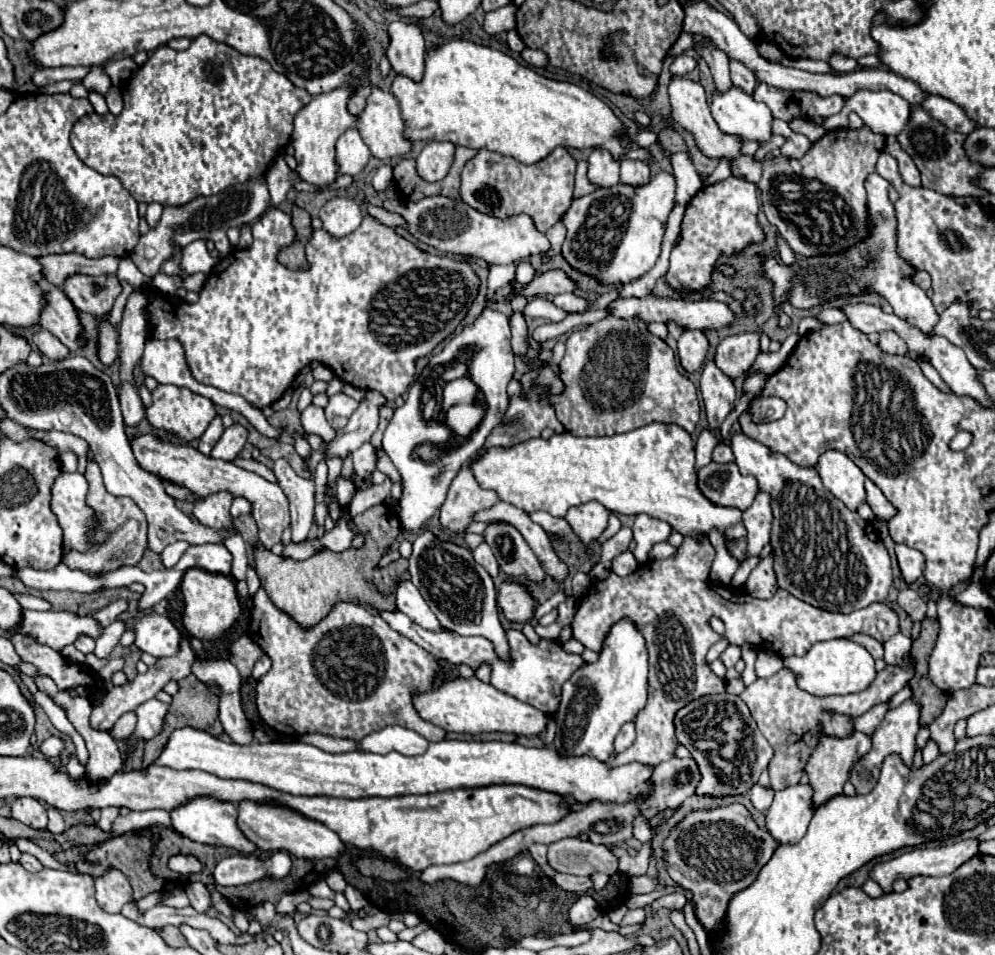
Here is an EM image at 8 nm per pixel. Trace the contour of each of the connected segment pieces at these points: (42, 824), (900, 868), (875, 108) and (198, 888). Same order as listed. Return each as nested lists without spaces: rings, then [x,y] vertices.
[[[19,797],[11,805],[11,811],[13,811],[13,819],[17,819],[33,829],[39,829],[39,831],[47,829],[47,811],[37,799]]]
[[[977,839],[959,840],[950,845],[937,847],[927,845],[923,848],[915,848],[913,851],[909,851],[909,853],[903,853],[903,855],[895,857],[895,859],[885,861],[885,863],[875,863],[873,871],[869,871],[869,879],[873,879],[875,883],[879,883],[885,893],[891,893],[895,879],[913,879],[917,875],[929,875],[929,877],[949,875],[959,865],[963,865],[965,861],[969,861],[971,857],[975,857],[977,853],[979,853],[979,841]]]
[[[857,91],[853,97],[847,99],[843,111],[829,117],[823,127],[829,131],[845,129],[849,111],[855,111],[871,131],[885,137],[899,135],[899,131],[907,127],[911,107],[911,103],[891,91]]]
[[[195,881],[195,883],[189,883],[189,885],[185,887],[185,893],[187,893],[189,901],[191,901],[191,907],[197,909],[199,913],[207,913],[207,911],[211,909],[209,893],[207,893],[207,889],[205,889],[203,883],[197,883],[197,881]]]

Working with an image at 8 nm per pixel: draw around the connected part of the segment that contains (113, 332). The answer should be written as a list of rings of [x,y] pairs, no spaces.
[[[107,317],[99,319],[101,333],[99,333],[99,359],[109,365],[119,357],[119,331],[107,321]]]

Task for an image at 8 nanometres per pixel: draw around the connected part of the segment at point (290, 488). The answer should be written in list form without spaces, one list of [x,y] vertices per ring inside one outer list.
[[[277,459],[273,465],[273,473],[277,477],[277,485],[285,491],[291,505],[291,533],[293,543],[307,541],[311,523],[313,523],[313,507],[315,507],[315,485],[311,479],[299,477],[285,459]]]

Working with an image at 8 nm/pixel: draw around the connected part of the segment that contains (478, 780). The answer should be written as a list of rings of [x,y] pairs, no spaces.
[[[183,727],[173,731],[165,751],[155,761],[155,765],[167,765],[171,769],[201,769],[223,779],[245,779],[253,783],[261,783],[283,793],[291,795],[329,795],[329,797],[345,797],[345,799],[361,799],[361,797],[393,797],[393,795],[419,795],[419,793],[435,793],[459,787],[485,787],[497,783],[519,783],[527,787],[535,787],[541,791],[551,793],[567,793],[573,795],[577,801],[613,801],[625,803],[635,797],[645,797],[651,793],[649,777],[653,767],[629,763],[621,767],[609,767],[609,763],[601,763],[593,757],[559,757],[555,749],[541,747],[529,749],[519,743],[499,743],[499,741],[457,741],[445,739],[431,743],[423,755],[407,757],[401,753],[363,753],[363,751],[349,751],[349,753],[327,753],[315,745],[307,745],[301,741],[271,741],[271,743],[249,743],[249,745],[235,745],[223,739],[217,739],[205,731],[197,731],[193,727]]]

